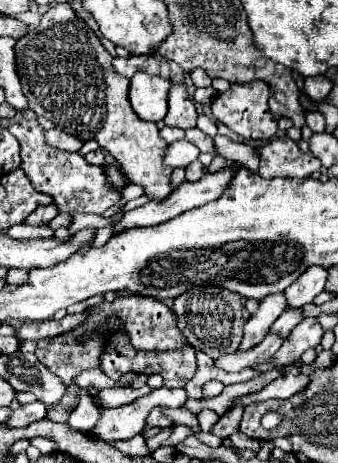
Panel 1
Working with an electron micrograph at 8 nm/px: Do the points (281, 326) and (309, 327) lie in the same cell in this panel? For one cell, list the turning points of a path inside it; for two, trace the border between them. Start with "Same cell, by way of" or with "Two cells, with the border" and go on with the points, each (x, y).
Two cells, with the border (283, 339), (285, 339), (291, 333), (291, 330), (293, 330), (293, 328), (295, 328), (295, 326), (297, 326), (297, 324), (304, 317)

